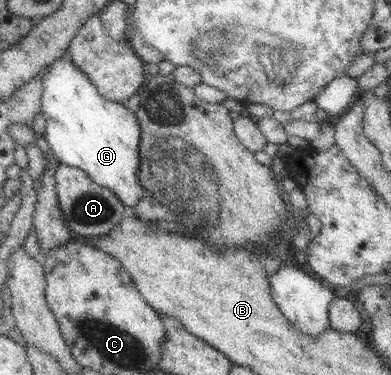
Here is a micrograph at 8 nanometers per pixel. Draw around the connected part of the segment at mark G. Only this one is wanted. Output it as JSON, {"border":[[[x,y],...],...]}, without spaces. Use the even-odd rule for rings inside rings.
{"border":[[[71,57],[59,58],[50,64],[42,78],[41,112],[47,121],[45,140],[56,160],[62,164],[80,168],[96,184],[109,188],[123,202],[124,206],[134,211],[138,201],[148,193],[141,185],[138,172],[140,168],[139,146],[141,128],[138,117],[124,107],[122,103],[104,99],[88,78],[72,61]]]}

